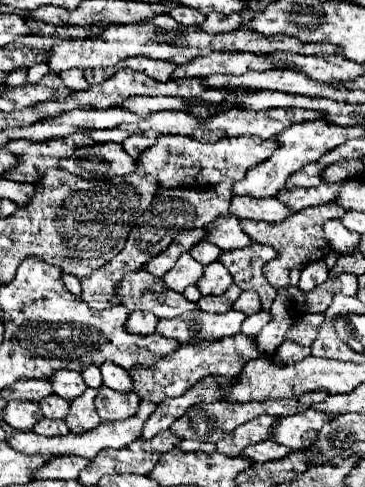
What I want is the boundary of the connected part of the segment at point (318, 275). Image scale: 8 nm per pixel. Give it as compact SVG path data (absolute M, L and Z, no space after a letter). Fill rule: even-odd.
M323 260L307 264L301 272L301 280L299 280L299 288L309 290L315 288L317 284L323 284L327 280L327 266L323 264Z

